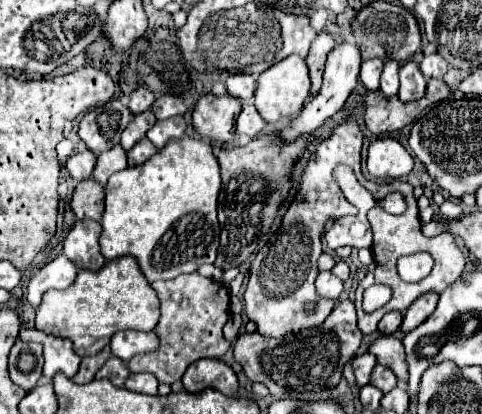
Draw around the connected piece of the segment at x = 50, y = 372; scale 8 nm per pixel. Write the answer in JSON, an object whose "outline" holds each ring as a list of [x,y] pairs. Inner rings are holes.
{"outline":[[[24,330],[20,334],[22,340],[34,340],[44,346],[44,376],[54,378],[58,372],[72,378],[78,372],[80,356],[74,354],[72,342],[66,338],[54,338],[48,334],[42,334],[38,330]]]}

